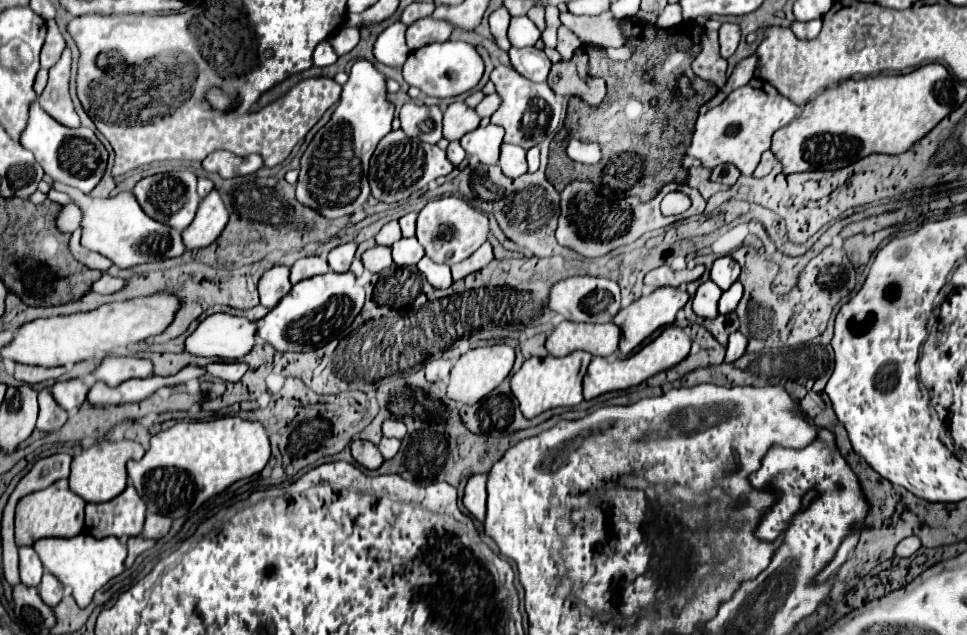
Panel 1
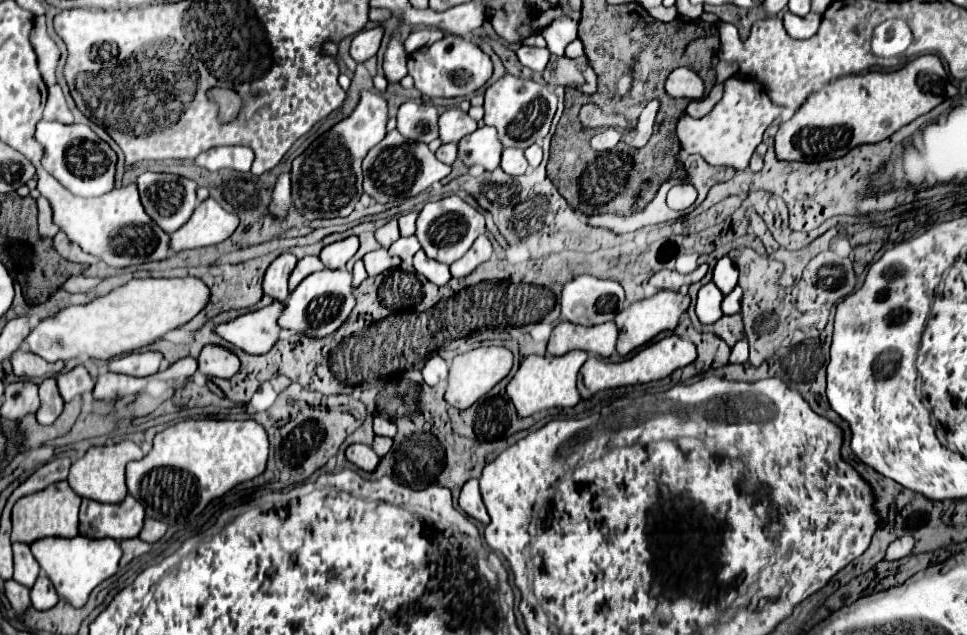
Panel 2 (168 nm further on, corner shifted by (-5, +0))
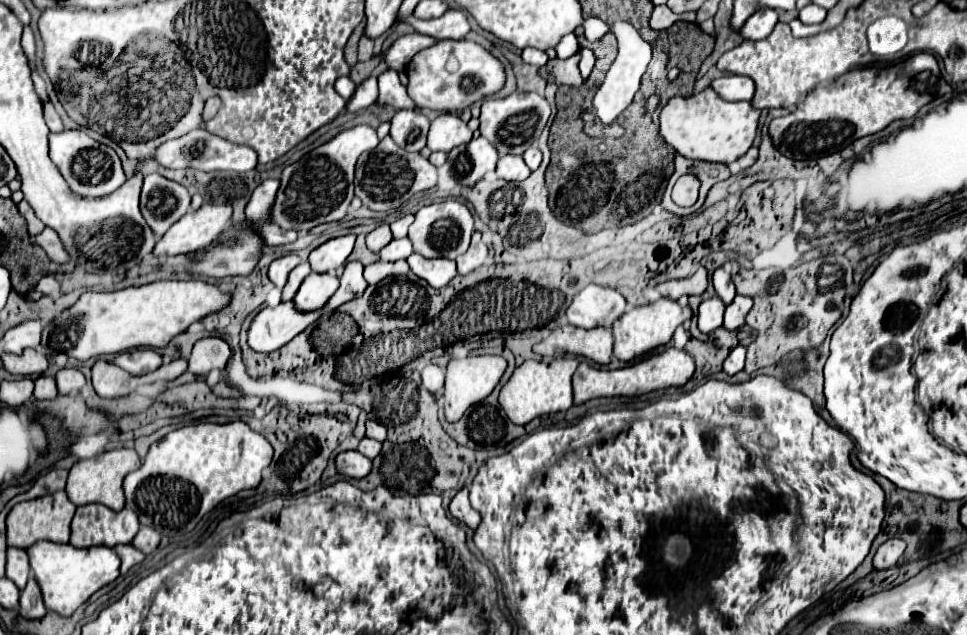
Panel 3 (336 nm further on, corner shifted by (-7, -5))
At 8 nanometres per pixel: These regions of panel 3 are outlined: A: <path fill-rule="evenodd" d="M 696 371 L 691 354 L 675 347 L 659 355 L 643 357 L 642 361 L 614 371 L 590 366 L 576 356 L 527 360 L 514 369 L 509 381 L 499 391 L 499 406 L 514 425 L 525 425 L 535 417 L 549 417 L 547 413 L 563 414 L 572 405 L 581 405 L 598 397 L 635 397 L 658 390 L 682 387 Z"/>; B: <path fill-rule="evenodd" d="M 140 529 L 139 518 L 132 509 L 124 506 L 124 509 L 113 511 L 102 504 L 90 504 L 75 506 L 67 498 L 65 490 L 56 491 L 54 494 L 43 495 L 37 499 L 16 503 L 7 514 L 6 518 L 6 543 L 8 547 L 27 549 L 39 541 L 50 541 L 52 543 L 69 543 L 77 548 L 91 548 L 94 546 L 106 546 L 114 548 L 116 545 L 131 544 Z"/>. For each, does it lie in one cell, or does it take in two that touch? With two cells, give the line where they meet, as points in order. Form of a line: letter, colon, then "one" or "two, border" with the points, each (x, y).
A: two, border (581, 359), (571, 378), (572, 401), (574, 403)
B: two, border (76, 506), (69, 526), (69, 542)

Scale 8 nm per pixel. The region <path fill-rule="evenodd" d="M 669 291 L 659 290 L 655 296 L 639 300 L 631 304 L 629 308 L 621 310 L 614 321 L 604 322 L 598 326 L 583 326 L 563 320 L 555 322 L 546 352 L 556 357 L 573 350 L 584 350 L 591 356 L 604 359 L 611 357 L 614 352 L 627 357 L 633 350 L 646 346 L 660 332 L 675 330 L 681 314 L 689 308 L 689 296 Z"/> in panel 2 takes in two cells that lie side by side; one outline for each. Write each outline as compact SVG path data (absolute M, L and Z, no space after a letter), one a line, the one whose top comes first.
M659 290L655 296L639 300L617 314L617 317L614 318L617 329L619 329L616 352L620 356L627 357L633 350L646 346L660 332L675 330L681 314L689 308L689 296L669 291Z
M569 321L555 322L546 352L563 356L573 350L584 350L591 356L611 357L616 352L619 329L614 321L598 326L583 326Z

